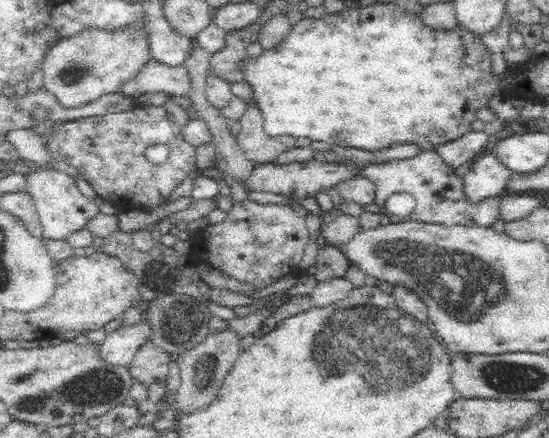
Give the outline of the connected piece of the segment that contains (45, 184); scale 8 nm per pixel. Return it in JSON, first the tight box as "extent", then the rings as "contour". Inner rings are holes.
{"extent":[24,163,99,240],"contour":[[[53,163],[45,166],[31,165],[31,171],[25,173],[24,178],[26,192],[34,201],[39,220],[43,224],[43,239],[64,240],[67,234],[85,228],[87,222],[99,213],[99,205],[77,188],[75,176],[53,169]]]}

